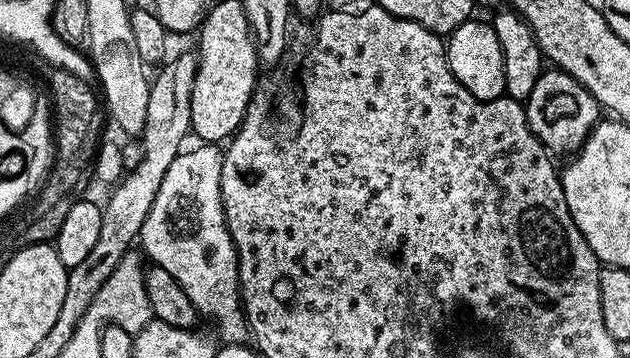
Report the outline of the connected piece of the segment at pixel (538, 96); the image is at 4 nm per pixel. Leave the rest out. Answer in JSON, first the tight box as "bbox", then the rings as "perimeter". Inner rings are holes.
{"bbox":[524,68,603,156],"perimeter":[[[556,68],[541,73],[524,108],[531,132],[553,156],[576,154],[603,114],[602,107],[598,106],[595,96],[591,96],[587,88],[583,88],[570,74]]]}

